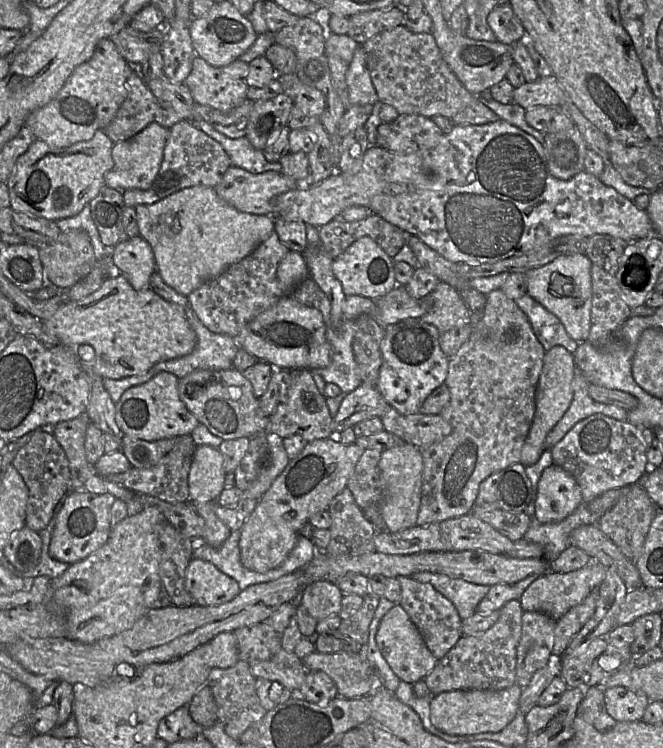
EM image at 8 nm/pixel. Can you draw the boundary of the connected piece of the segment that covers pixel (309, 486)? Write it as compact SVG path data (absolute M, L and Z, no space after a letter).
M336 436L308 442L301 453L289 461L240 529L241 564L248 570L259 573L265 573L280 566L295 547L301 528L313 515L327 510L333 498L347 487L347 482L364 451L365 449L356 443L349 445L341 443Z

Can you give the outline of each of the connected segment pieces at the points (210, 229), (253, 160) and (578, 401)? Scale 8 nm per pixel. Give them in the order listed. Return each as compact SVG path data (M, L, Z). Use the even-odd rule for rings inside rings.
M202 185L134 208L139 233L153 250L156 270L168 285L185 296L250 255L275 231L273 216L238 211L222 200L213 187Z
M204 120L188 121L217 141L229 156L233 166L254 174L266 171L281 172L282 168L279 161L267 161L263 150L254 148L247 137L230 138L215 130L212 125Z
M576 369L572 381L573 398L571 404L562 418L547 434L544 446L551 449L566 433L579 421L595 415L602 414L619 421L628 420L628 412L622 407L602 404L594 401L588 393L590 383Z

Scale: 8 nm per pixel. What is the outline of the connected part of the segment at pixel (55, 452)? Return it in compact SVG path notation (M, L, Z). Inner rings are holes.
M49 428L38 429L19 449L12 465L23 478L29 491L25 526L39 533L48 525L57 503L63 501L70 491L70 469L67 456Z

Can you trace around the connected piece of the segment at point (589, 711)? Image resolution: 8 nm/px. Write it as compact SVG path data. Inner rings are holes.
M598 685L585 688L585 696L578 707L577 715L600 732L610 730L617 723L608 714L604 701L604 689Z

